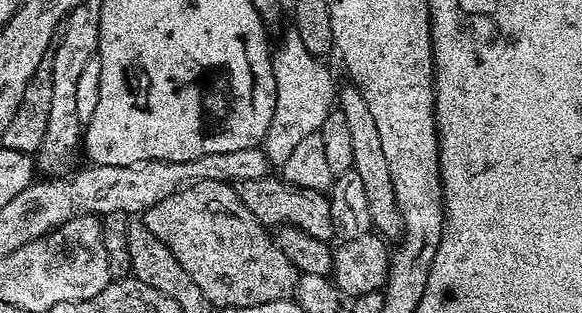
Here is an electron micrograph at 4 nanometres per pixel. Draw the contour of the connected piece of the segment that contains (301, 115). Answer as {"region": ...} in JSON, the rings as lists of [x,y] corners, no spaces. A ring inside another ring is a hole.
{"region":[[[292,28],[287,29],[282,43],[276,46],[274,59],[274,75],[278,81],[276,96],[276,112],[272,116],[272,124],[268,124],[268,132],[262,139],[260,147],[266,153],[271,167],[281,168],[284,160],[292,156],[300,140],[319,133],[324,120],[336,106],[336,85],[330,70],[323,59],[316,57],[304,44],[300,44],[300,36]]]}

